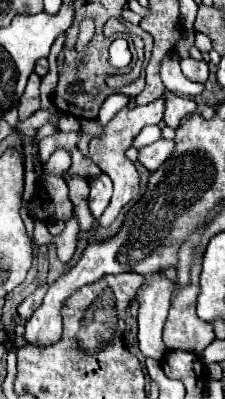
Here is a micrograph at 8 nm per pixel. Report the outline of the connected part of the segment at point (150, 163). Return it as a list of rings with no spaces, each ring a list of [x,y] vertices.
[[[161,138],[161,140],[157,140],[157,142],[153,142],[153,144],[139,150],[139,162],[149,172],[153,172],[169,158],[171,152],[173,152],[173,140],[163,140]]]

